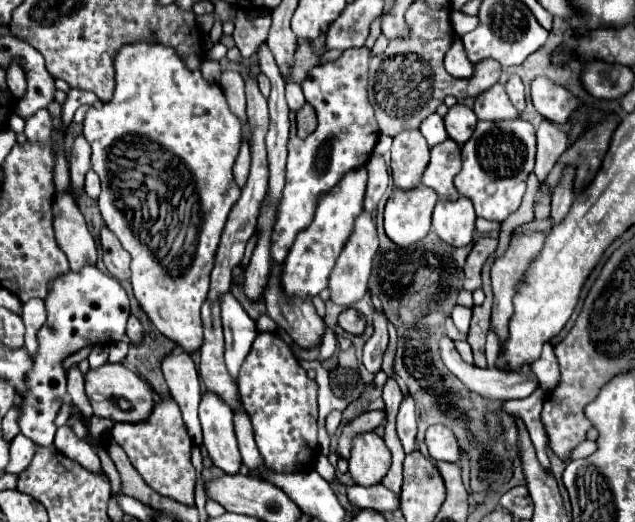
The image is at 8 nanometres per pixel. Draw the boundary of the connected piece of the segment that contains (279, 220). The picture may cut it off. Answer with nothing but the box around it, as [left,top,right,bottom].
[270,48,378,264]

